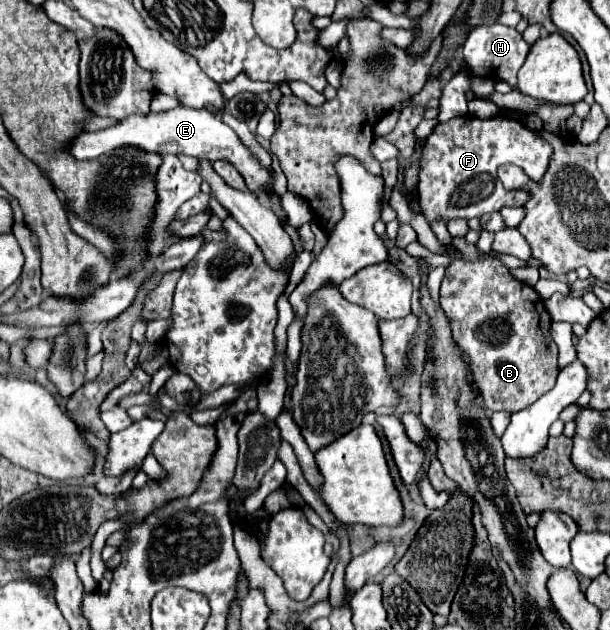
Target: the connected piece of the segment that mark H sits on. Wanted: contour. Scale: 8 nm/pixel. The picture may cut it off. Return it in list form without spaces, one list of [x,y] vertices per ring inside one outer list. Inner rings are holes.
[[[500,23],[480,25],[468,33],[468,39],[464,43],[464,61],[474,73],[478,73],[478,75],[492,73],[496,79],[506,81],[514,89],[518,83],[516,73],[528,55],[528,49],[530,49],[530,45],[522,39],[522,35],[516,29],[504,27]]]

